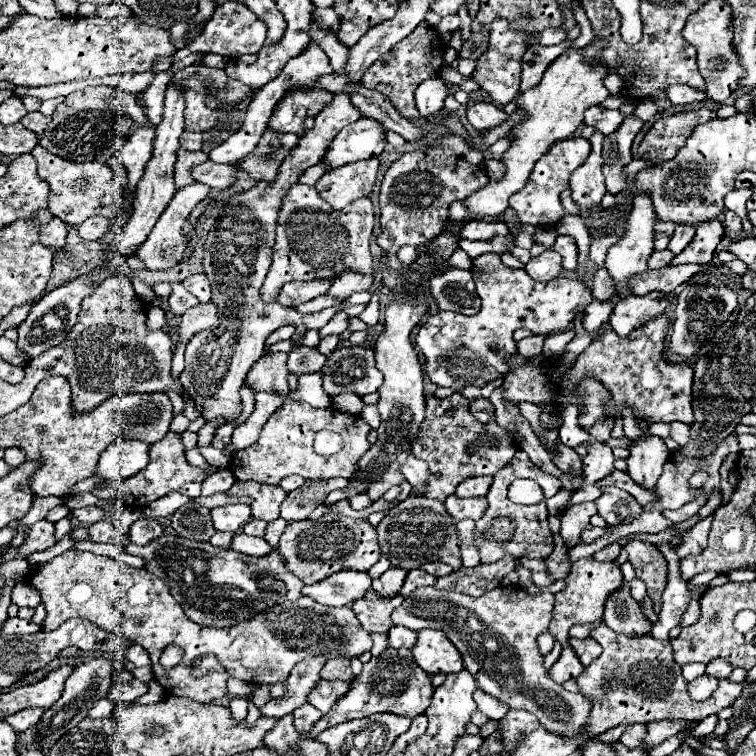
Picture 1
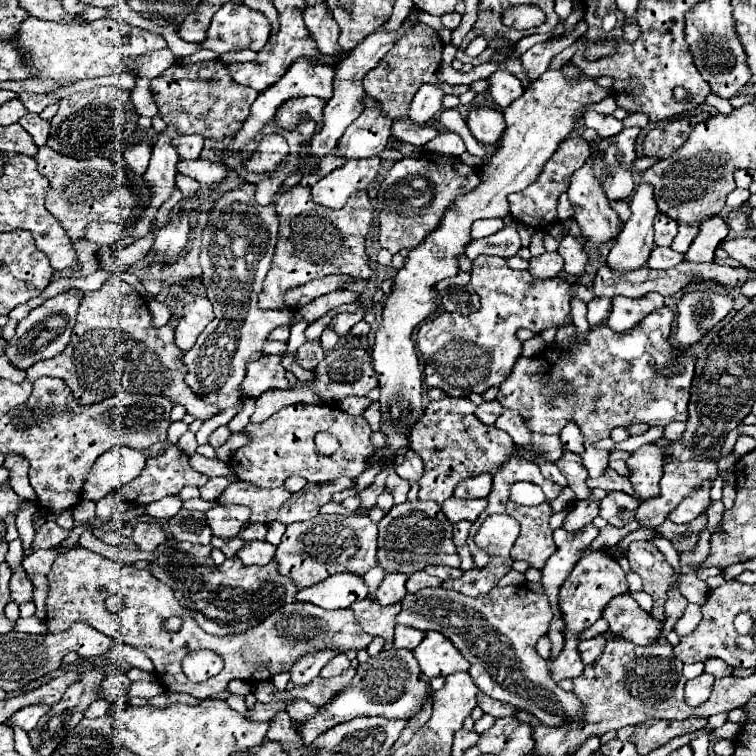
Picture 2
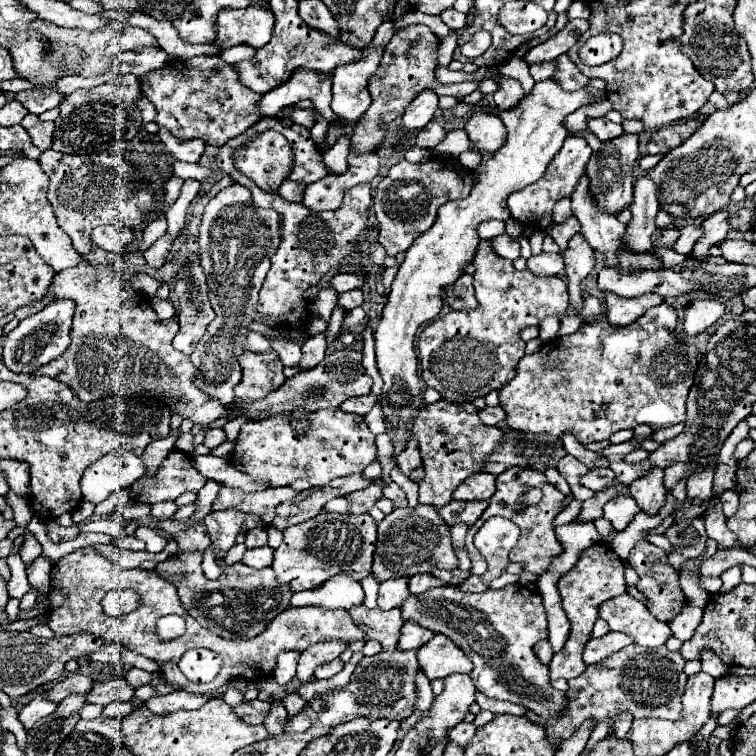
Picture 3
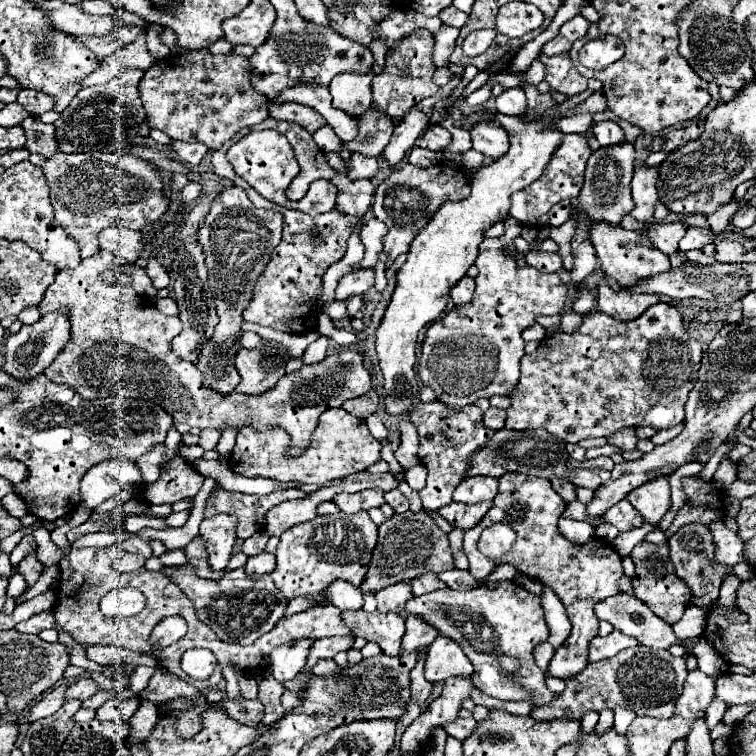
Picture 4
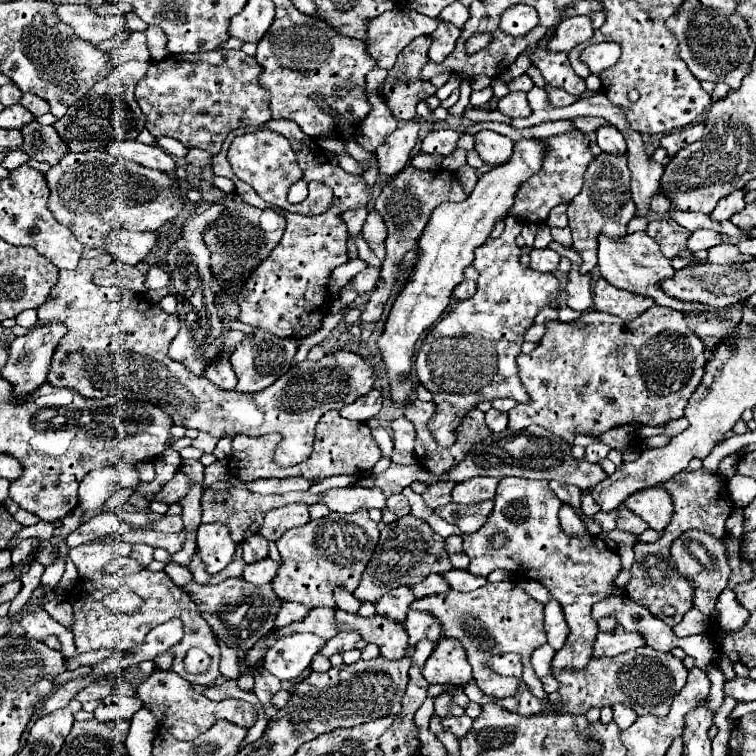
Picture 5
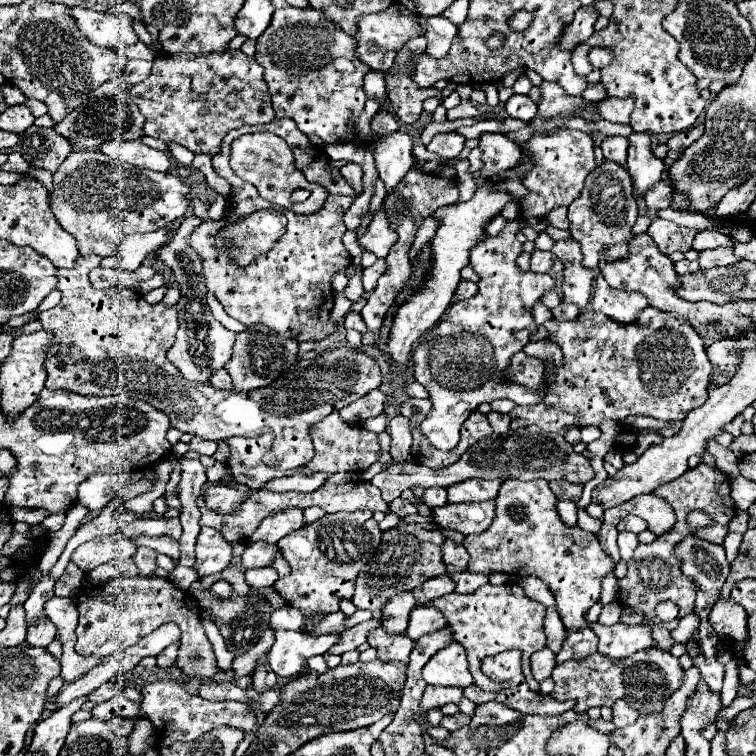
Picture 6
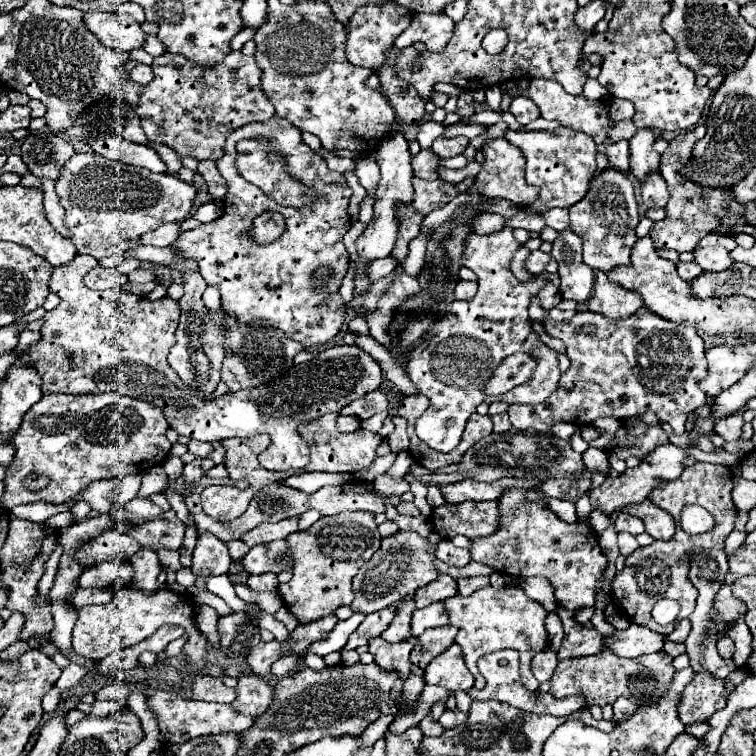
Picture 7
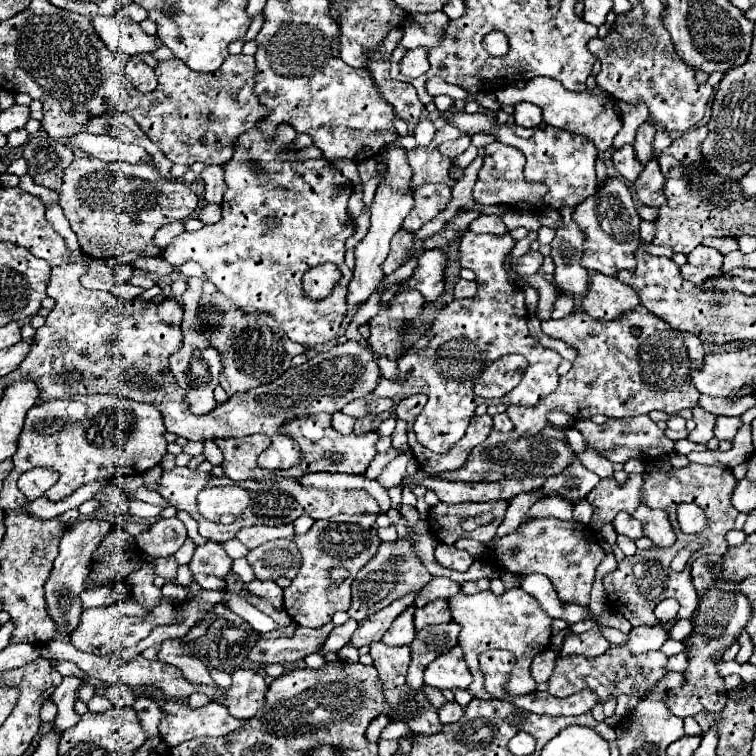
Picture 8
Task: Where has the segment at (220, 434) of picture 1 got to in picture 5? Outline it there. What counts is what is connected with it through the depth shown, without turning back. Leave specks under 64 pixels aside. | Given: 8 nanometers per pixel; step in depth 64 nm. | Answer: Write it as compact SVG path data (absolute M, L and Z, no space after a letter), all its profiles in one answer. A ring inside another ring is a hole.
M200 432L198 438L192 442L192 446L200 448L202 452L212 452L216 448L216 444L218 444L218 438L212 436L212 434L208 434L208 432Z

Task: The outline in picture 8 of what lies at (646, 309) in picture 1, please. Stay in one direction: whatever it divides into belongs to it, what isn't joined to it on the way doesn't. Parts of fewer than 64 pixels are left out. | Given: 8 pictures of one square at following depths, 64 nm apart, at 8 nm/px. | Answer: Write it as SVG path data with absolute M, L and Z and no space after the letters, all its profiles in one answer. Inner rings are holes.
M592 274L588 294L582 300L584 312L602 320L616 320L638 304L640 298L632 288L622 284L618 278L604 274Z

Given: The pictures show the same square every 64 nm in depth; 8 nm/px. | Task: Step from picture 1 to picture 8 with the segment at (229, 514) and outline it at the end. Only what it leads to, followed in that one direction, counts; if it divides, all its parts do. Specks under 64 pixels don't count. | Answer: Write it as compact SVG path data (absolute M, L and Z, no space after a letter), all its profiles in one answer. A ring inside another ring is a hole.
M208 540L202 546L196 546L194 558L188 564L192 574L214 574L214 576L226 576L230 572L232 558L226 554L220 542Z

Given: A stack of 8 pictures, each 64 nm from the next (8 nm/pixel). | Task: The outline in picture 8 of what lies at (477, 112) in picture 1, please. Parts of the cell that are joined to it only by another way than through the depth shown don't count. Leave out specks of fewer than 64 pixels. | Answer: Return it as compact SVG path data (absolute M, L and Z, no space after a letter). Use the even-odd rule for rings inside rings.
M492 142L484 148L484 164L478 172L478 180L474 186L474 200L478 204L504 204L516 210L540 210L540 196L544 196L542 184L528 184L524 180L524 154L508 144Z

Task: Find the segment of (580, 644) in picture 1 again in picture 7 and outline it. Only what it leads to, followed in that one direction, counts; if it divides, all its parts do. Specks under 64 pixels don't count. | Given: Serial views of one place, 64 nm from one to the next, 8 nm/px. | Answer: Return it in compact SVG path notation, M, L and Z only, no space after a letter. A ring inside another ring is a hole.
M630 624L626 630L616 630L612 636L604 636L602 646L616 656L636 658L640 654L658 652L664 646L664 636L652 632L650 628Z

